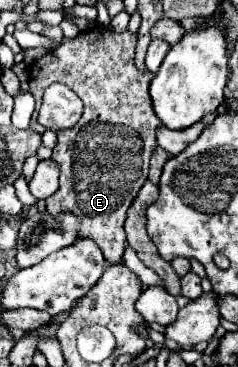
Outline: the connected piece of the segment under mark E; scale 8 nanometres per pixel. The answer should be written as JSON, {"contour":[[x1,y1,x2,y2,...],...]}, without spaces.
{"contour":[[101,24,93,26,87,32,77,34,75,38,63,38,61,46,47,52,43,58,31,64,29,68,29,86,31,94,35,98,35,112,31,118,31,129,42,134,46,129,37,121,38,111,42,104,42,98,47,86,55,82,67,84,85,104,85,112,75,128,57,132,57,144,53,148,53,160,61,168,61,186,59,190,49,196,47,210,55,216,61,210,71,210,73,214,81,216,83,224,79,230,79,238,93,238,97,246,103,250,103,256,107,262,117,264,121,262,123,250,125,250,125,218,131,202,139,194,139,188,147,180,149,172,149,160,157,148,155,132,161,126,161,120,155,116,149,96,149,82,153,74,141,74,135,64,135,44,137,44,137,32,113,32,111,28,105,28]]}

